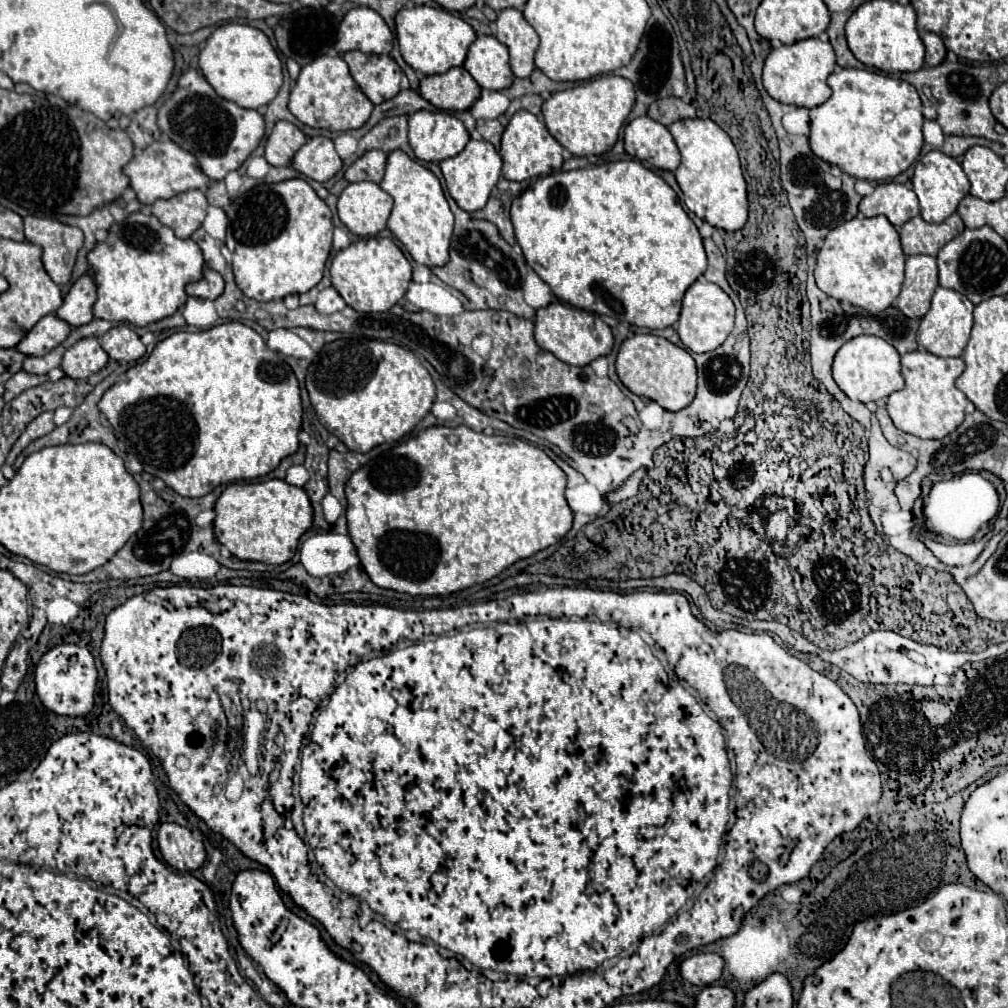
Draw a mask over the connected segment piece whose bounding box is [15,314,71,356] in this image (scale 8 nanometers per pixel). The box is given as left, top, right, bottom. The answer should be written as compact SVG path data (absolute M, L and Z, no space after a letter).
M49 314L41 318L37 326L33 326L33 330L29 330L29 334L25 334L25 338L15 348L25 356L45 356L55 346L59 346L69 336L69 332L71 326L65 320Z

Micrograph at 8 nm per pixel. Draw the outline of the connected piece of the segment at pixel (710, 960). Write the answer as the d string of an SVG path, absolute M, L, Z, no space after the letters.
M699 952L685 958L679 964L679 974L695 986L709 986L711 982L719 980L723 970L723 958L719 954Z

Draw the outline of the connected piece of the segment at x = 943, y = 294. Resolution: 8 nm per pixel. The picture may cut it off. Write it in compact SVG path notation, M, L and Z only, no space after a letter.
M937 288L931 300L929 312L921 318L919 330L917 330L917 342L927 352L935 356L961 356L973 328L973 304L963 294L949 290L949 288Z

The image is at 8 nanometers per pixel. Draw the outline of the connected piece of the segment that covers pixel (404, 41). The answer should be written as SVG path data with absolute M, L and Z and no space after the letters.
M415 6L399 10L395 18L395 32L403 60L413 66L413 70L425 76L443 74L453 66L463 66L467 48L477 38L475 30L465 20L449 14L445 8L435 6Z

